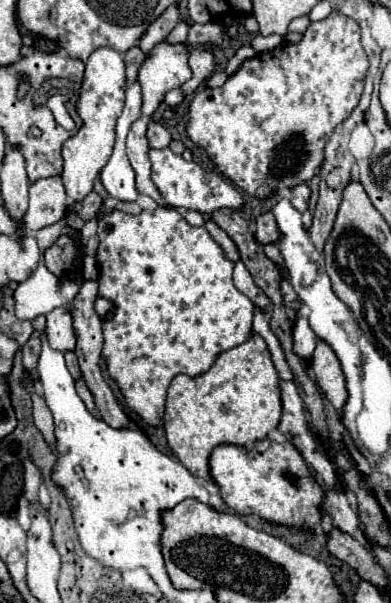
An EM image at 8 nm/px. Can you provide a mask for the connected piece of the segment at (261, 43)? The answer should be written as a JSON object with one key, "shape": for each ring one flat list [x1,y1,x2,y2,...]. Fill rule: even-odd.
{"shape":[[271,33,271,35,267,35,267,37,263,37,263,35,255,35,253,37,253,41,251,41,251,47,257,51,257,53,261,53,261,51,271,51,271,49,275,49,279,43,283,41,283,37,281,35,275,35,275,33]]}

